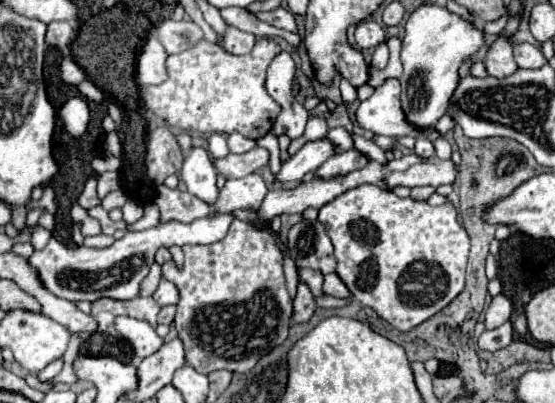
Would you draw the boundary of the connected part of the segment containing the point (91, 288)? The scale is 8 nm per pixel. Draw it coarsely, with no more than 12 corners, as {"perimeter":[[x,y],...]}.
{"perimeter":[[232,215],[128,231],[106,249],[52,236],[30,265],[68,301],[134,299],[160,245],[220,241]]}

